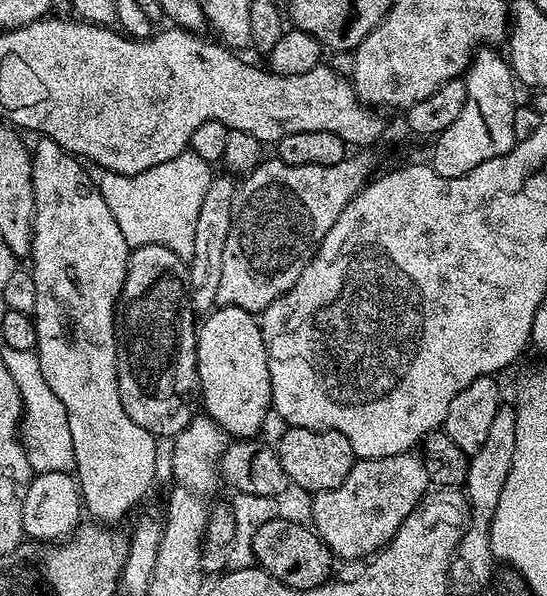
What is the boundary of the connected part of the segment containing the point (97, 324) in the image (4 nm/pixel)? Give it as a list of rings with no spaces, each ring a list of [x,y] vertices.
[[[45,138],[35,139],[35,144],[32,144],[32,155],[30,161],[32,162],[32,190],[34,191],[34,237],[32,238],[32,246],[30,247],[29,259],[34,260],[32,265],[32,271],[34,274],[34,281],[36,282],[36,306],[32,313],[34,318],[34,325],[36,326],[36,338],[38,339],[37,354],[38,361],[40,362],[40,371],[44,373],[44,378],[48,381],[48,386],[52,386],[53,392],[56,394],[56,398],[60,398],[60,402],[64,402],[64,410],[68,410],[68,430],[72,430],[72,450],[76,450],[76,462],[74,467],[76,469],[76,479],[79,483],[79,491],[82,494],[83,505],[87,510],[87,513],[95,521],[105,524],[118,524],[120,521],[148,492],[150,486],[154,482],[154,478],[158,472],[158,444],[159,441],[156,437],[148,430],[144,430],[144,426],[136,426],[136,422],[132,422],[132,418],[128,418],[128,414],[124,410],[124,406],[120,402],[120,390],[118,389],[118,355],[116,354],[116,338],[114,337],[114,326],[116,323],[116,309],[118,301],[122,295],[122,287],[126,281],[126,270],[130,262],[130,253],[132,251],[129,244],[127,244],[124,234],[120,234],[120,226],[116,226],[116,218],[112,218],[112,210],[108,210],[108,202],[104,202],[102,197],[101,187],[93,180],[88,173],[82,169],[83,161],[79,159],[77,155],[66,152],[56,143],[55,140],[48,140]]]

